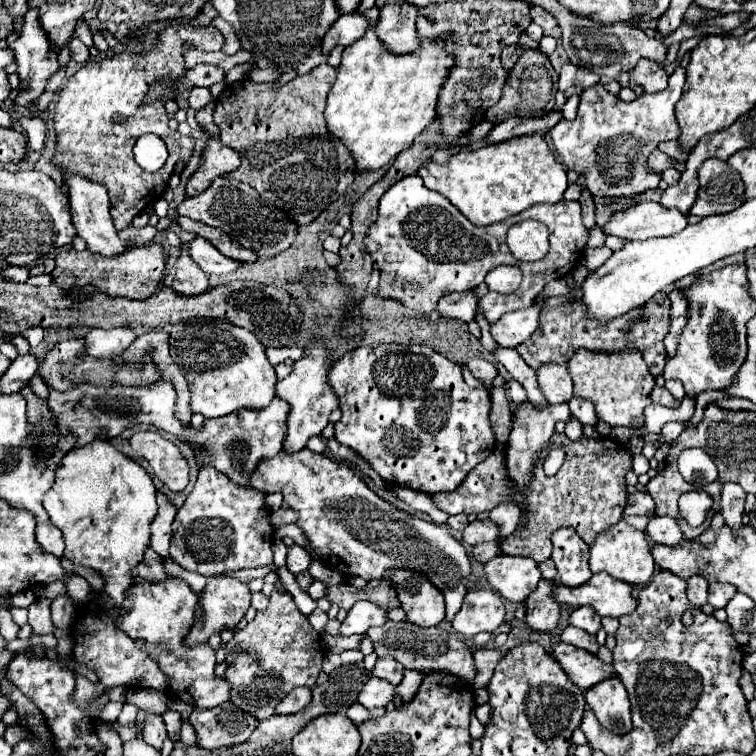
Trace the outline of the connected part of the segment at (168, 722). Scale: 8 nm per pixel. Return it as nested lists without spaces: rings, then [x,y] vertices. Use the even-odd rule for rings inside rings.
[[[166,712],[162,718],[164,718],[168,738],[170,738],[172,742],[178,742],[178,740],[180,740],[180,726],[182,726],[180,714],[178,714],[178,712]]]

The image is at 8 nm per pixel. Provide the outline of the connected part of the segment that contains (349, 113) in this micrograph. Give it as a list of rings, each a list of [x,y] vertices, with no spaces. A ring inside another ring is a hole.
[[[370,26],[360,40],[346,46],[324,118],[328,130],[352,152],[356,172],[386,166],[436,118],[438,92],[454,64],[454,54],[446,52],[444,38],[420,38],[418,50],[394,54],[384,48]]]

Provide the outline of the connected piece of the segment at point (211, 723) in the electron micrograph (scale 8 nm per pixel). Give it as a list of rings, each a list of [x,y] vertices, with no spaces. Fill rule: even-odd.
[[[232,702],[220,704],[210,710],[194,708],[188,722],[194,726],[200,746],[208,750],[242,744],[250,738],[254,728],[258,728],[258,720],[242,712]]]

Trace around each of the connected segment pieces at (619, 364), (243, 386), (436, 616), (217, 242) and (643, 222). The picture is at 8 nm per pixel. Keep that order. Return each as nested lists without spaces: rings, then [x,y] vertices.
[[[580,348],[574,352],[574,356],[568,360],[568,370],[574,380],[574,396],[588,398],[596,406],[596,416],[604,420],[610,426],[630,426],[632,422],[642,422],[644,408],[652,402],[650,392],[654,388],[654,376],[648,372],[648,366],[638,350],[622,350],[622,352],[590,352],[586,348]]]
[[[194,318],[194,320],[182,320],[182,324],[174,324],[170,328],[170,356],[174,364],[182,370],[186,376],[188,388],[190,388],[190,406],[192,412],[200,412],[206,418],[226,416],[240,408],[250,410],[262,410],[266,408],[272,398],[276,396],[276,372],[274,366],[268,362],[264,344],[248,330],[238,328],[234,324],[214,320],[214,318]]]
[[[390,570],[388,578],[396,586],[398,598],[402,602],[402,610],[406,612],[406,620],[410,624],[416,624],[420,628],[430,628],[430,626],[438,626],[444,620],[444,596],[424,576],[420,576],[416,572],[408,572],[408,570],[398,570],[398,572]]]
[[[180,216],[178,218],[178,226],[186,232],[192,232],[196,236],[202,236],[206,238],[214,248],[218,248],[226,258],[232,258],[232,260],[238,260],[238,262],[254,262],[258,256],[252,252],[252,250],[246,250],[242,246],[238,246],[226,232],[222,232],[220,228],[212,228],[212,226],[206,226],[202,222],[196,222],[196,220],[190,220],[186,216]]]
[[[640,200],[634,206],[612,214],[602,230],[604,234],[620,236],[626,240],[648,240],[682,232],[686,224],[688,222],[684,214],[676,210],[666,210],[656,202]]]

